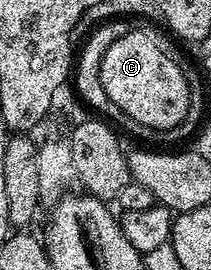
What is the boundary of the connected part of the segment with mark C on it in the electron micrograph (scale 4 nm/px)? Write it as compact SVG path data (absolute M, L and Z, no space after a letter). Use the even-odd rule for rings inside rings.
M130 30L103 54L101 81L107 98L115 102L123 114L131 114L135 122L148 128L174 128L189 113L191 85L185 81L180 66L161 49L160 42L145 32Z

